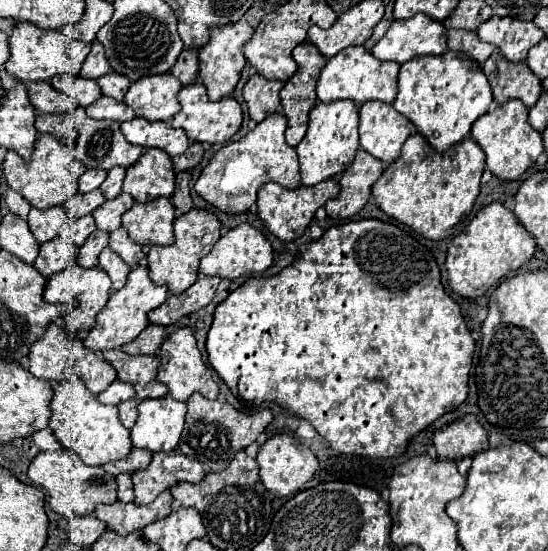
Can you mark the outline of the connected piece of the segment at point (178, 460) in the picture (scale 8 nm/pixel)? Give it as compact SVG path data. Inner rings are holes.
M181 452L153 454L151 464L145 470L133 474L135 504L145 506L153 502L163 490L169 490L177 482L197 484L205 476L205 468L195 458L183 456Z

